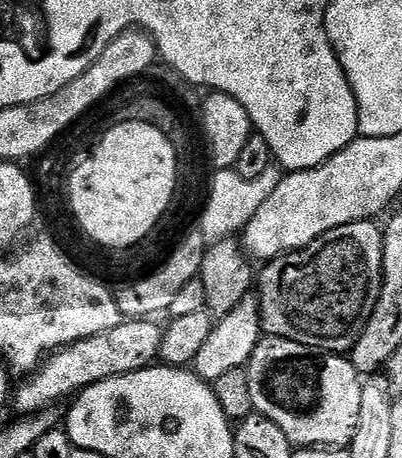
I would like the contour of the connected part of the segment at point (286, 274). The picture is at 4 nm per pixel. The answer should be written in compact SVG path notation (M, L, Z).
M373 220L363 222L351 222L347 226L339 226L311 242L306 248L301 248L298 252L286 252L279 259L268 261L265 268L259 272L259 299L261 302L261 326L264 335L287 338L291 342L299 342L303 346L312 348L322 354L345 354L359 342L371 314L375 314L375 306L379 302L381 293L381 283L383 282L383 254L385 253L385 234L380 227L376 228Z

